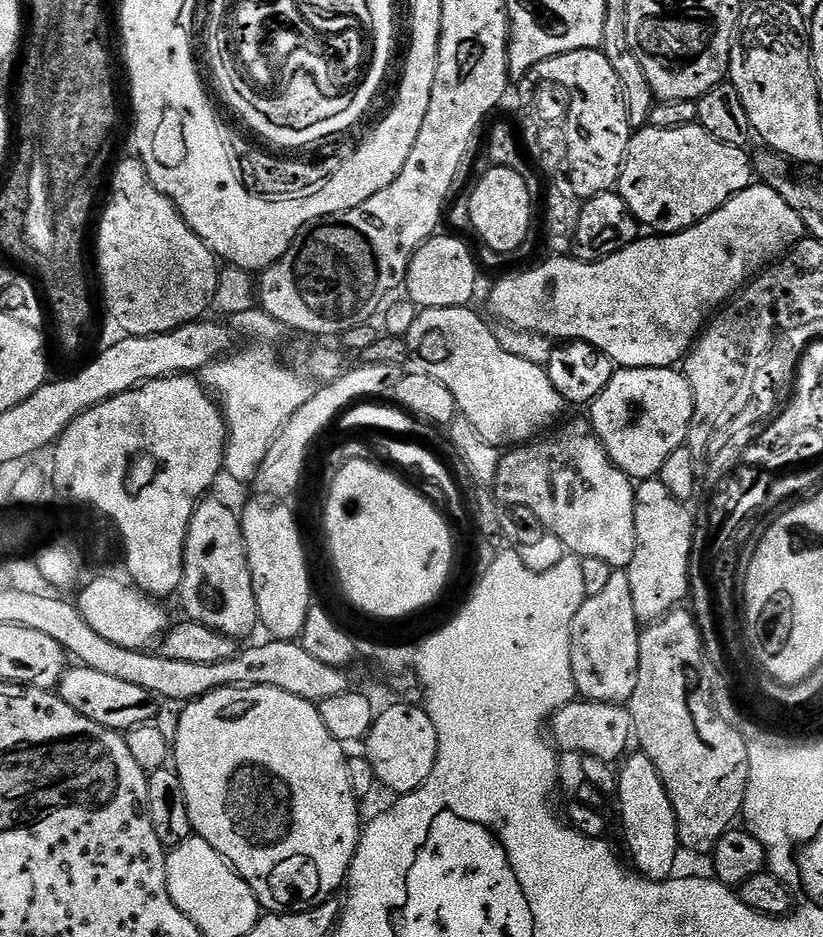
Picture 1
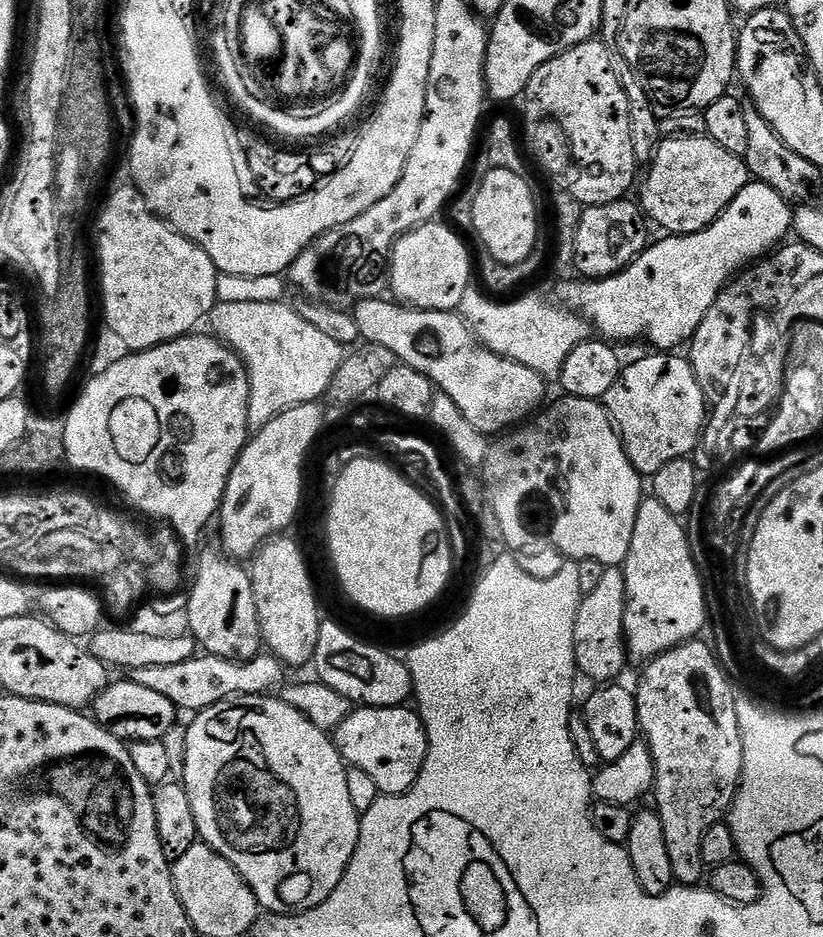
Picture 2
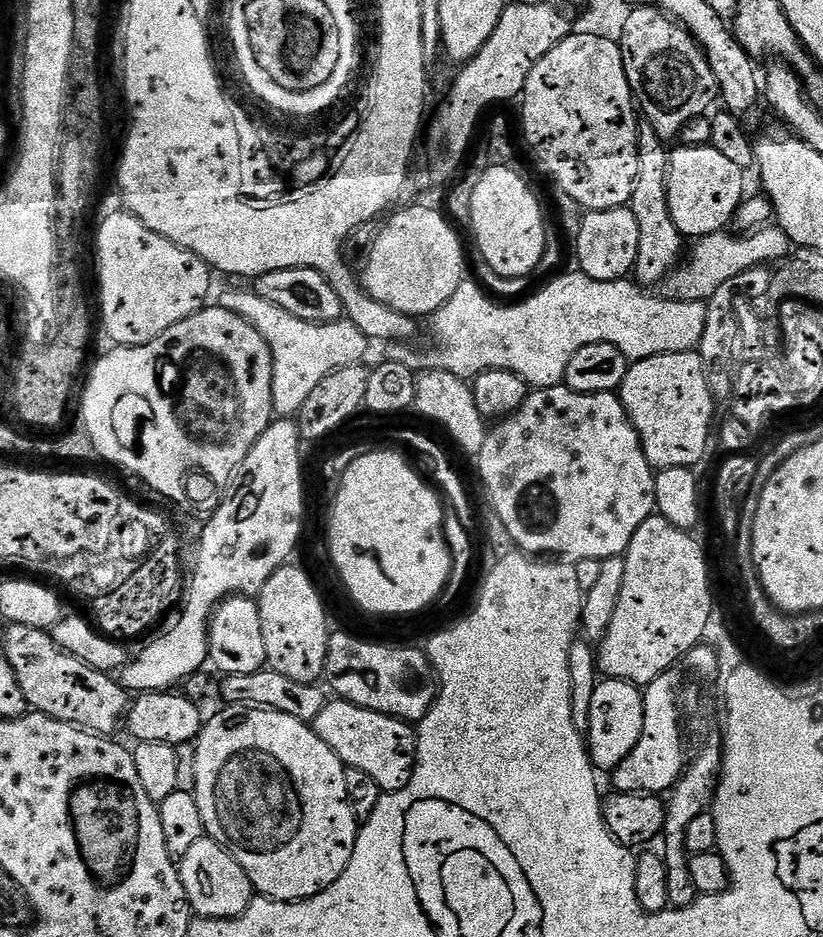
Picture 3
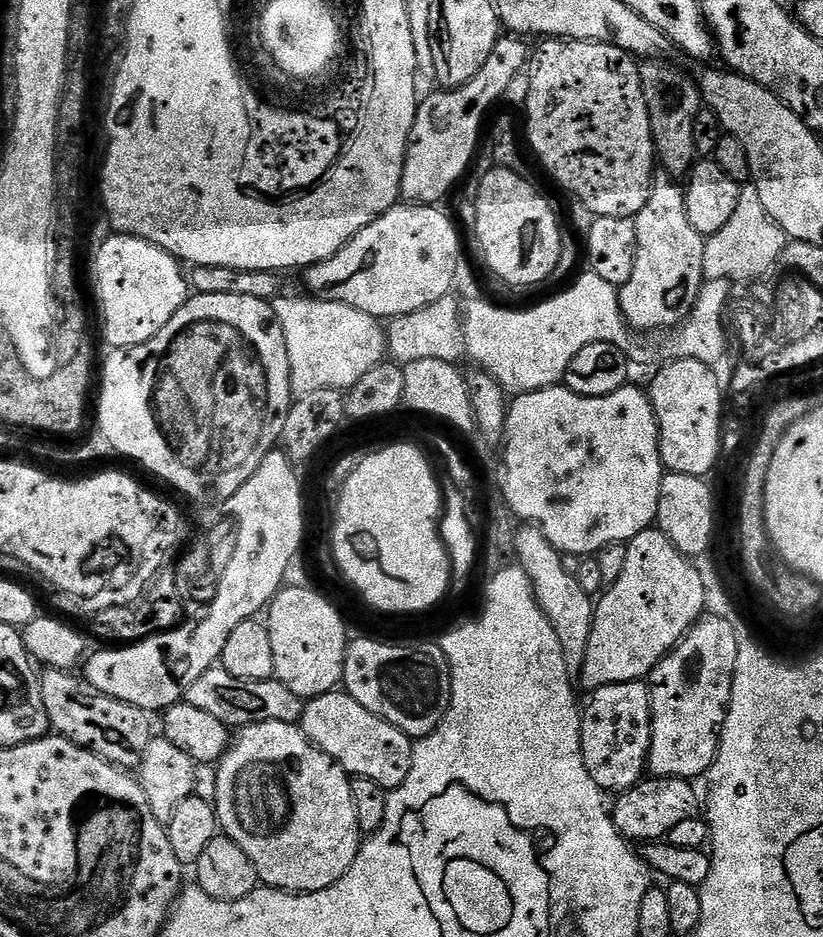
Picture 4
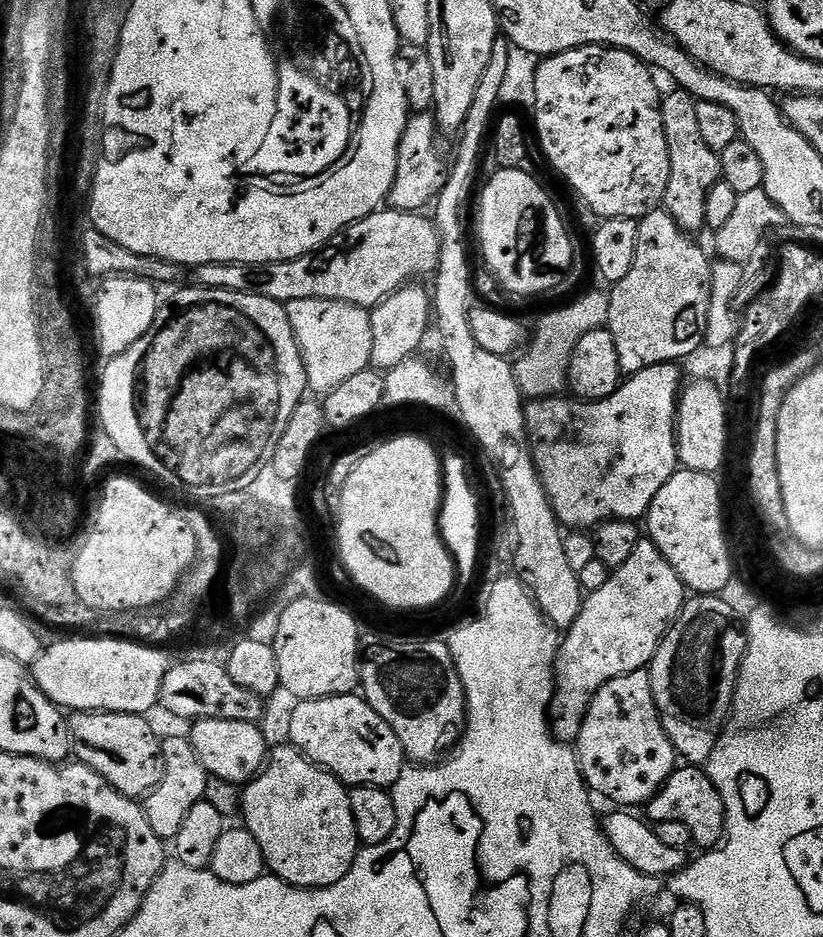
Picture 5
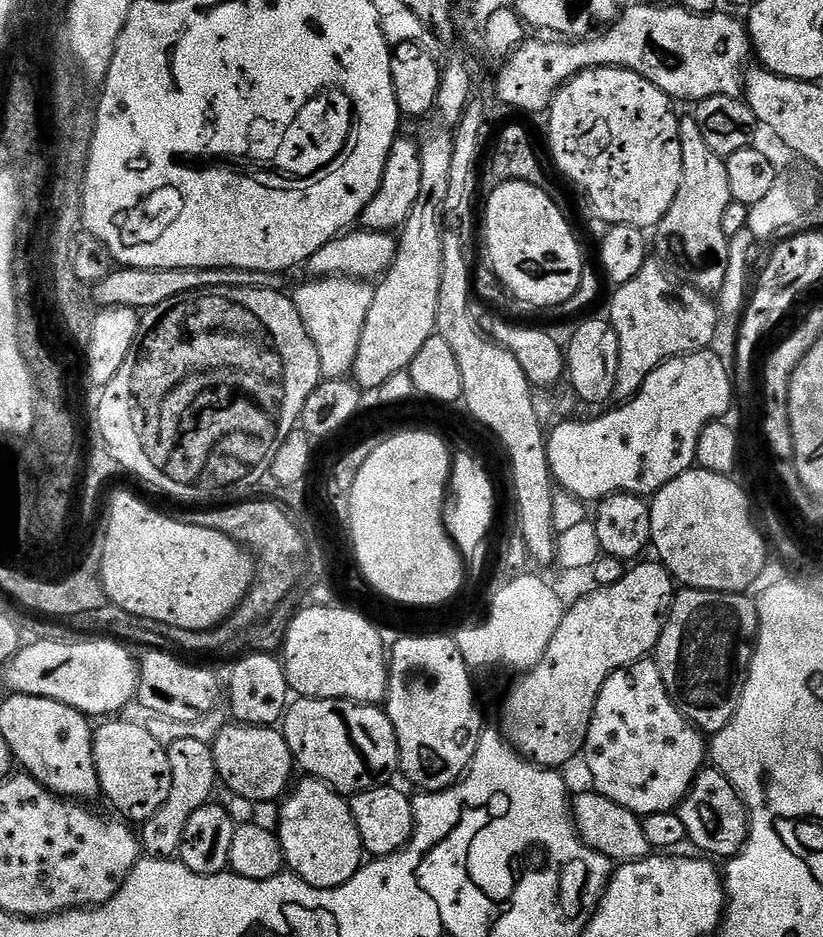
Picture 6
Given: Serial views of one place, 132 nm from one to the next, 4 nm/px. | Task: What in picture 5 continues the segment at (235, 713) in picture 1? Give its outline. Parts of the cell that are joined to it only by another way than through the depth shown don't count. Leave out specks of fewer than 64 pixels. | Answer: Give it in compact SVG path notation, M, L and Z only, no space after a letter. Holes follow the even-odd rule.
M296 748L271 749L262 769L242 788L242 824L262 846L267 871L293 888L325 888L342 882L354 866L354 858L362 845L356 833L354 814L350 810L349 789L325 768L307 760Z

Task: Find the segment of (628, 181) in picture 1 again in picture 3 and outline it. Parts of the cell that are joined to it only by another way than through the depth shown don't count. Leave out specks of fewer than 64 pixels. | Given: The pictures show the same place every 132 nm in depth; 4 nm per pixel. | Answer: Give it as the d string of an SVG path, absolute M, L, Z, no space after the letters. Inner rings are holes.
M680 146L670 155L668 167L668 205L674 226L686 238L701 238L724 232L736 219L736 211L746 199L744 193L745 169L734 166L734 162L718 154L711 146L689 148Z

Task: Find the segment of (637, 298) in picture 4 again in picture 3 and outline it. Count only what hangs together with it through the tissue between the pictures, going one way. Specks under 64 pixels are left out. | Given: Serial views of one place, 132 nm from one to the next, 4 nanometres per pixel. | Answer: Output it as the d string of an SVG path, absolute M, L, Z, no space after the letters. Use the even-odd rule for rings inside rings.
M644 122L640 125L638 146L638 178L632 195L631 210L638 218L638 258L634 269L635 283L641 286L657 286L672 275L681 263L686 237L674 226L668 205L668 167L670 166L669 145Z

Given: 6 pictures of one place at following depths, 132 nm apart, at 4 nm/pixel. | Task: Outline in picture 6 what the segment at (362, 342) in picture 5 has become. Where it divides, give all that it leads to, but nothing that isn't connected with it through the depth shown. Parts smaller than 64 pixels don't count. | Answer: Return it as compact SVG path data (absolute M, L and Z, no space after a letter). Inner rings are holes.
M325 276L309 279L309 284L291 293L294 306L306 326L306 334L318 350L320 375L325 380L343 380L351 373L352 363L362 338L362 326L366 326L366 314L370 314L373 285L367 280L350 276Z

